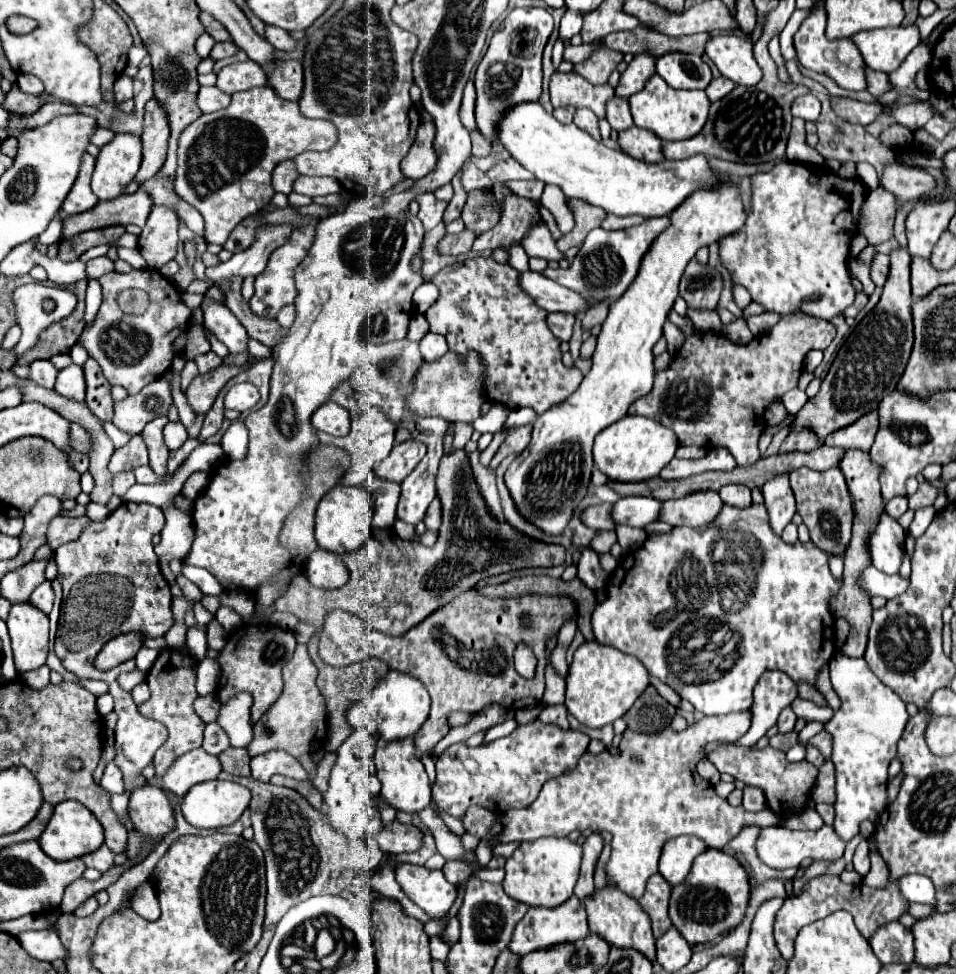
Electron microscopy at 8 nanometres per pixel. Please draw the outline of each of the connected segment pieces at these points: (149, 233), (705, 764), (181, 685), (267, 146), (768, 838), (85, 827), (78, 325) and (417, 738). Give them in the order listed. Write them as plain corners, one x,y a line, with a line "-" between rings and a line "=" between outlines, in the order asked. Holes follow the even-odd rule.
164,206
152,208
146,226
142,228
138,250
148,268
160,270
176,254
178,244
178,218
=
700,760
698,762
698,774
708,780
710,784
716,784
720,780
720,772
714,768
714,764
710,760
=
166,648
166,652
162,652
158,656
158,660
154,662
154,666
150,668
146,682
150,686
150,700
146,700
144,704
138,706
138,712
146,718
158,720
168,728
168,740
156,750
154,754
154,768
158,776
164,776
168,772
168,768
178,760
178,756
190,752
192,748
200,748
202,746
202,732
204,732
204,722
202,718
194,712
194,700
198,698
196,692
196,668
198,668
198,660
192,658
190,654
180,654
178,650
=
272,86
236,92
228,108
202,114
182,132
178,142
176,192
202,214
206,242
223,246
242,218
258,212
274,198
272,170
276,164
304,150
330,150
336,142
338,130
332,122
304,118
298,104
282,100
-
246,182
256,184
252,196
242,192
=
768,826
768,828
762,828
758,834
756,852
758,852
758,858
766,866
782,870
782,868
796,868
806,858
828,860
828,862
838,860
844,852
844,840
838,838
838,834
834,832
832,826
822,826
816,832
794,832
794,830
788,830
784,826
=
64,800
64,802
56,804
54,814
52,814
46,830
38,838
38,842
50,858
72,860
72,858
80,858
84,854
98,850
104,844
104,830
102,830
102,824
98,822
98,818
86,806
82,806
76,800
=
81,280
70,286
66,286
66,288
70,292
74,292
76,298
78,298
78,304
76,304
74,312
68,318
64,318
64,320
48,326
42,332
42,338
40,338
38,346
32,352
28,352
24,356
24,362
20,362
20,364
30,364
36,358
50,358
50,356
60,354
60,352
70,352
70,348
76,344
80,332
85,327
84,313
87,280
=
476,588
466,590
458,594
450,604
446,604
442,610
434,610
428,618
424,618
420,624
416,624
412,630
408,630
398,640
392,640
392,636
384,636
372,628
368,628
360,618
348,612
332,612
324,620
324,630
320,634
320,658
330,666
348,666
354,662
364,662
366,658
378,658
388,664
388,668
412,674
420,678
432,698
430,714
426,722
420,726
420,732
414,734
414,742
418,752
426,752
438,744
448,734
448,714
450,712
466,712
476,714
484,710
490,704
500,704
508,710
520,710
528,708
532,704
538,704
544,694
544,670
546,670
546,642
560,632
560,628
568,622
576,620
576,608
572,598
568,596
542,596
542,594
524,594
516,598
488,598
482,596
-
520,614
530,616
530,624
522,626
-
518,642
528,644
536,658
536,674
534,678
522,678
514,668
514,650

